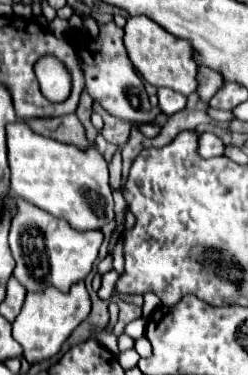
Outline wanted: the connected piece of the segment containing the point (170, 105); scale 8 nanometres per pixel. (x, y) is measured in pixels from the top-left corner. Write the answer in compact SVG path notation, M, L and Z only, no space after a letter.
M159 89L159 107L165 115L175 115L179 111L185 109L187 105L187 97L185 95L179 95L175 91L169 91L169 89Z

